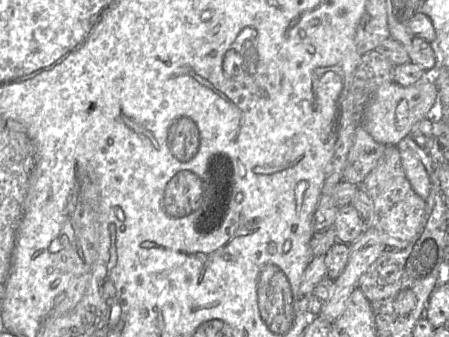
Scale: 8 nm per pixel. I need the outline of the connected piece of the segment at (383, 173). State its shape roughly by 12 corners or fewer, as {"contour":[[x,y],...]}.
{"contour":[[395,145],[359,185],[371,197],[388,249],[414,242],[426,200],[413,190]]}

